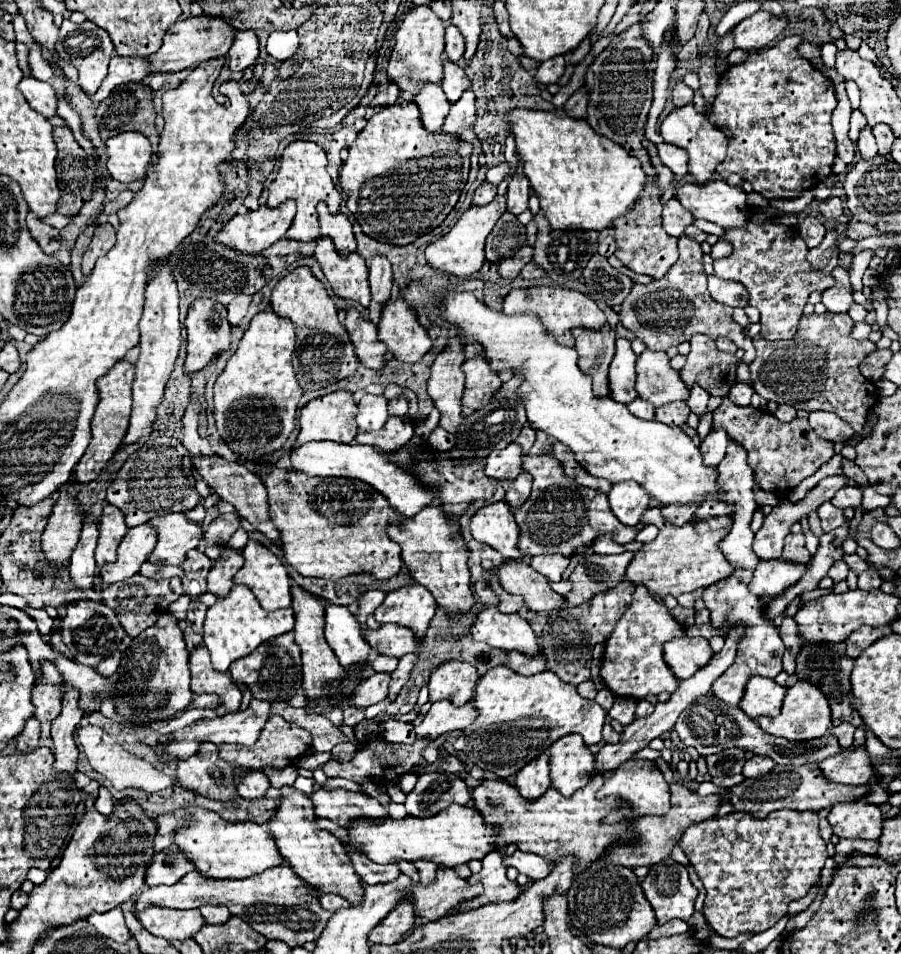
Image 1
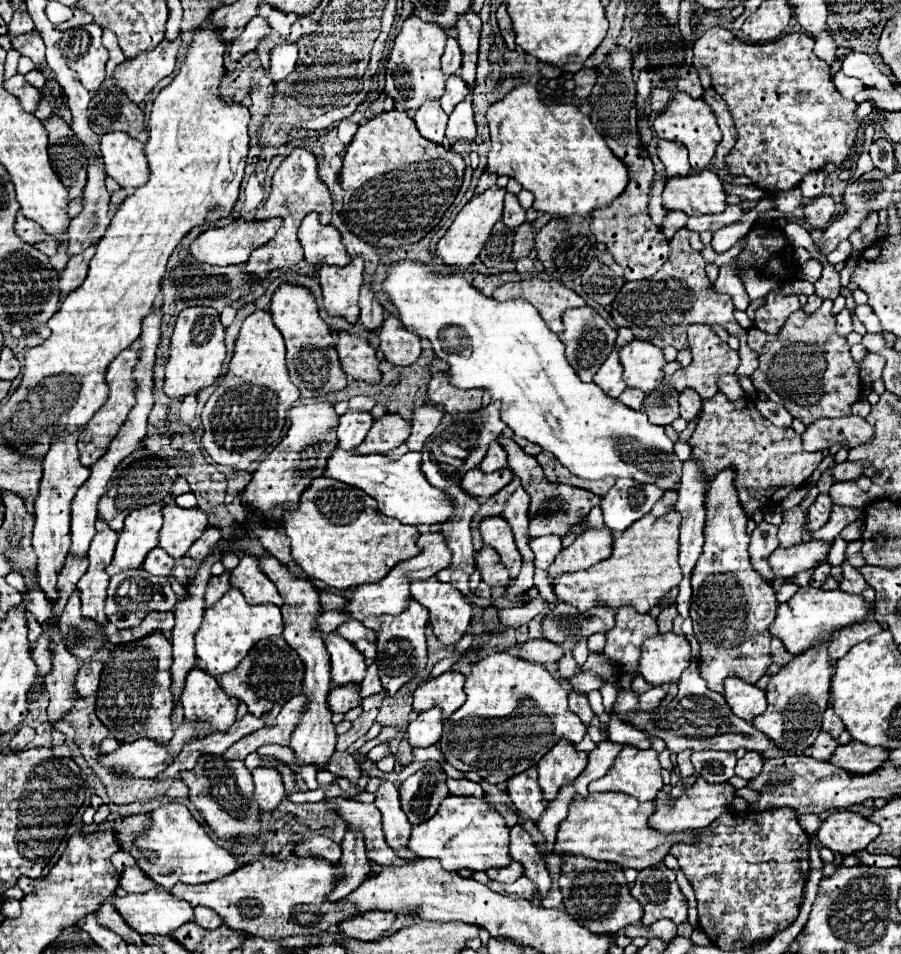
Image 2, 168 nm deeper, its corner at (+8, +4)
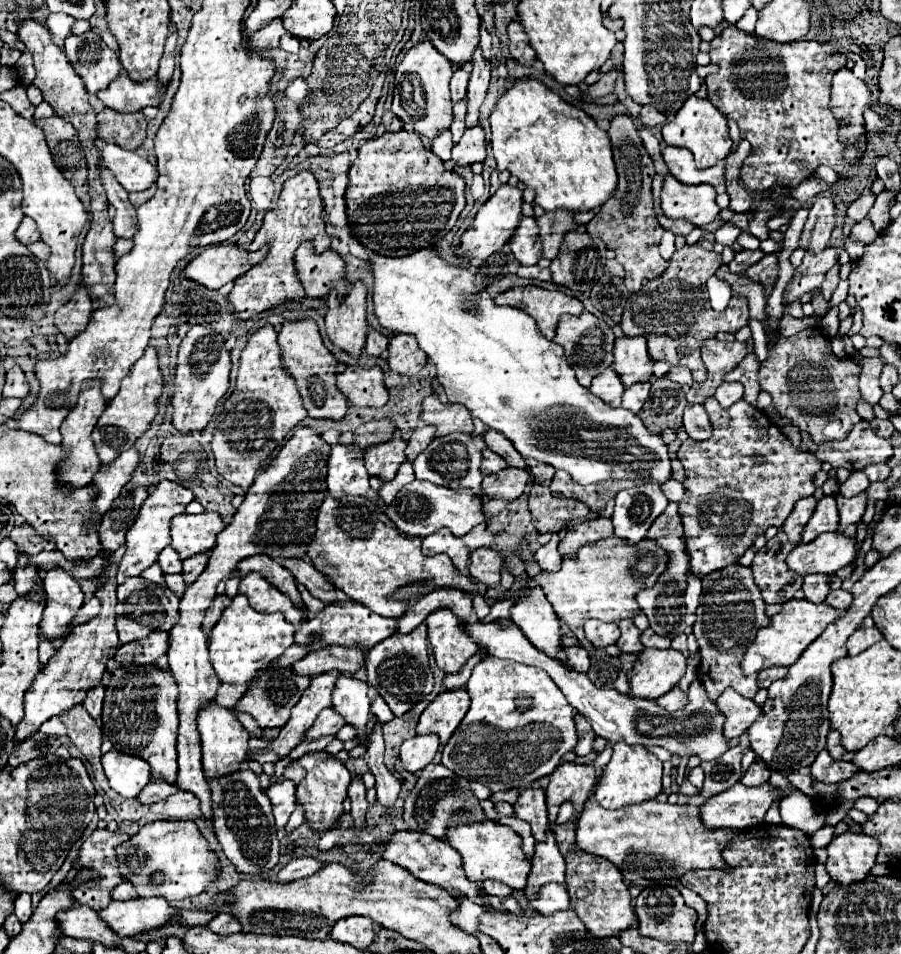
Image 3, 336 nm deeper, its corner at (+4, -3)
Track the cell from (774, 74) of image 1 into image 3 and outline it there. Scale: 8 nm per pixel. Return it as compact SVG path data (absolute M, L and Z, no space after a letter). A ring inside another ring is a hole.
M726 27L720 35L716 35L710 41L710 61L720 67L718 73L712 73L704 79L708 85L708 99L714 103L726 117L734 117L742 139L748 139L752 145L752 153L744 161L740 169L740 179L744 181L744 187L756 193L764 193L772 189L774 185L790 187L794 189L800 181L814 175L814 171L820 165L832 167L842 179L850 179L858 173L862 157L850 161L846 159L848 145L838 139L838 133L844 121L836 119L830 109L830 79L836 69L846 65L846 55L830 45L830 43L818 43L818 41L794 41L794 43L770 43L768 57L748 59L746 51L754 47L754 35L748 35L740 29Z

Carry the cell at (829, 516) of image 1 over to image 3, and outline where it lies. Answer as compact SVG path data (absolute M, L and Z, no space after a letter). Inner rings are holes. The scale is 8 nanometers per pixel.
M822 497L816 505L816 511L812 519L806 523L804 533L802 533L802 543L810 543L816 539L820 533L826 531L836 531L838 529L838 509L834 497Z

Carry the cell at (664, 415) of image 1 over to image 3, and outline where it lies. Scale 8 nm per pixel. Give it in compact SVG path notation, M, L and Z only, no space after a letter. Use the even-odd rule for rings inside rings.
M656 379L638 417L644 421L650 433L662 433L664 429L676 431L682 427L684 405L686 397L682 389L662 387L662 379Z

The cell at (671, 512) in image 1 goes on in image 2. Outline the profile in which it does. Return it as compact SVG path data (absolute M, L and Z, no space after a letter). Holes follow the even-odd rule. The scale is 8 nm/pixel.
M690 458L684 462L684 472L682 472L682 486L678 490L678 502L676 502L676 512L682 516L680 522L680 547L679 547L679 564L682 568L682 582L678 584L678 612L682 618L688 618L688 608L690 608L690 598L692 598L692 588L690 588L690 576L692 570L702 554L704 546L704 520L706 520L706 510L704 510L704 496L706 496L706 482L702 478L702 470L698 470L698 464Z

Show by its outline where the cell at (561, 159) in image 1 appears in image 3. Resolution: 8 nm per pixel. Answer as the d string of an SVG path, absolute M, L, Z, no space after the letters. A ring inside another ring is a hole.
M536 79L518 81L512 89L508 89L494 111L490 113L492 127L492 151L498 163L498 171L510 171L510 175L518 177L526 187L536 191L536 203L544 211L556 209L572 209L572 211L594 211L602 207L610 197L614 197L614 189L618 185L616 167L612 161L612 147L608 135L588 117L582 109L566 103L556 93L552 93L544 83Z

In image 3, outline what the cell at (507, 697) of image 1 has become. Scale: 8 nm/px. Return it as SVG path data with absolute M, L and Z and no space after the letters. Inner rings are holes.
M486 657L474 667L466 683L466 691L472 697L472 705L458 729L452 733L450 741L444 745L442 765L460 777L486 785L492 793L522 789L532 781L550 775L558 767L562 755L572 751L578 743L574 709L566 701L564 693L556 687L556 683L538 667L528 667L516 661L502 661L498 657Z

